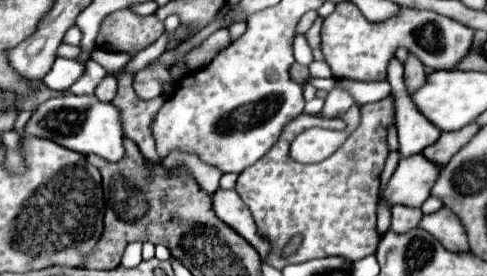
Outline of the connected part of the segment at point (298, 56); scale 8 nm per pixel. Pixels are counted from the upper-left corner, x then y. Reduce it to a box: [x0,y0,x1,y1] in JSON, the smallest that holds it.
[293,35,313,65]

